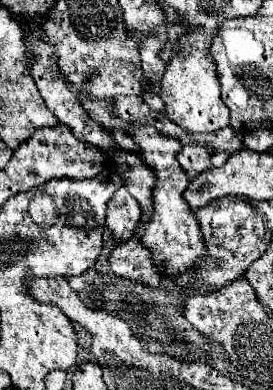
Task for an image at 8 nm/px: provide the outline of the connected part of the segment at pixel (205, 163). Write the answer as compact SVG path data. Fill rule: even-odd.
M194 144L184 146L178 152L178 162L182 164L182 170L188 174L190 180L194 176L198 176L200 172L204 172L206 168L210 168L210 158L212 158L212 154L206 152L206 148L198 148Z

